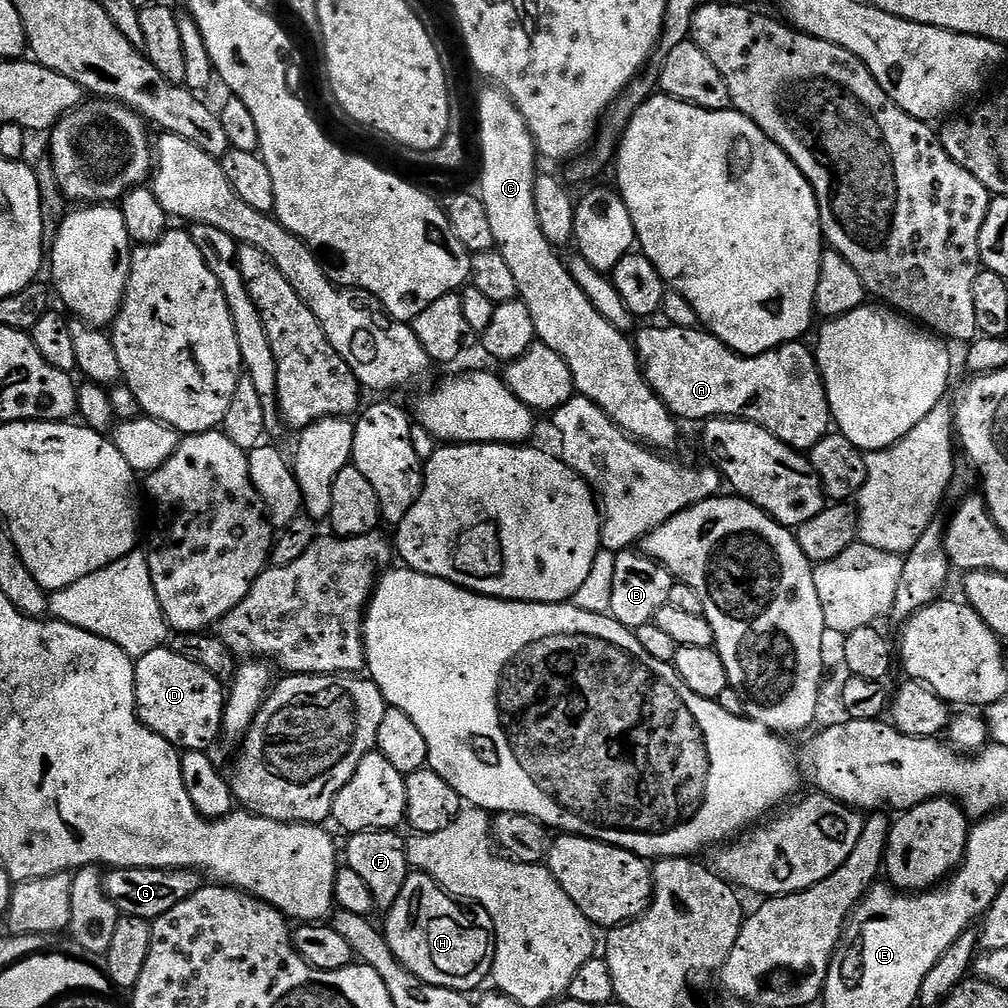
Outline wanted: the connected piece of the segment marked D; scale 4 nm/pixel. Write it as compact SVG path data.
M163 646L154 649L144 657L135 661L136 665L136 715L144 727L154 734L166 738L177 750L190 752L208 752L211 744L221 739L224 726L224 705L226 688L214 674L202 670L202 666L194 666L190 658L182 658L182 654L173 652L171 647Z

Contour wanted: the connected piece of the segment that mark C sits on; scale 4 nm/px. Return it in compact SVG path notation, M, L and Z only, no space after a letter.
M488 86L481 94L476 112L480 115L481 164L478 195L490 217L495 251L500 252L502 258L506 258L510 271L514 274L514 282L518 282L519 299L523 300L526 310L530 310L530 318L534 318L537 341L550 346L550 350L554 350L554 354L558 354L562 362L570 366L573 389L598 405L623 432L653 450L668 450L664 448L674 447L680 436L681 425L645 380L633 341L625 333L610 326L610 322L606 322L606 318L602 318L602 314L598 314L598 310L590 306L590 298L586 298L586 294L578 290L578 282L574 282L574 278L569 274L567 263L562 256L560 260L560 252L542 234L534 206L538 153L522 114L514 106L512 99L495 86Z

